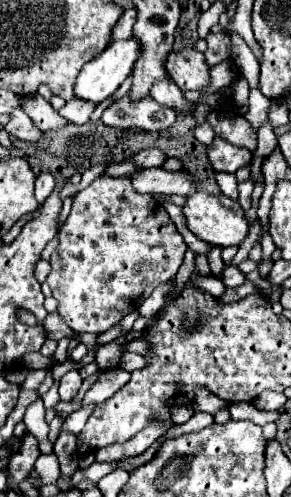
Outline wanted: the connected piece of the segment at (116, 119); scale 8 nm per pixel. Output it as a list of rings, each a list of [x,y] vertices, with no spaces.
[[[124,96],[122,100],[108,106],[100,120],[102,120],[102,124],[114,126],[114,128],[138,126],[148,132],[162,132],[174,124],[176,114],[168,106],[156,104],[156,100],[152,100],[152,98],[132,102],[132,100],[128,100],[128,96]]]

